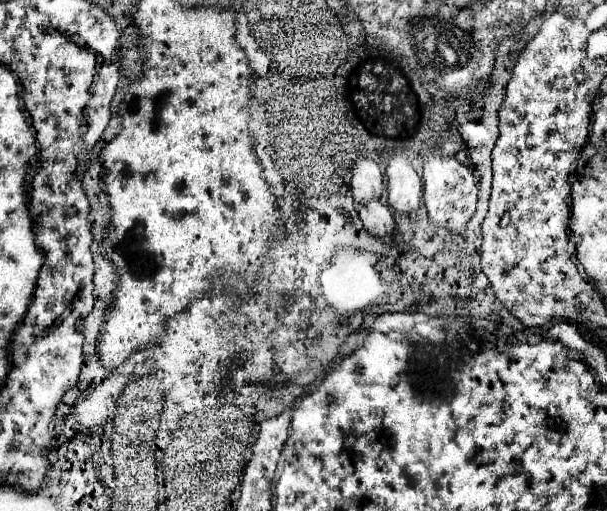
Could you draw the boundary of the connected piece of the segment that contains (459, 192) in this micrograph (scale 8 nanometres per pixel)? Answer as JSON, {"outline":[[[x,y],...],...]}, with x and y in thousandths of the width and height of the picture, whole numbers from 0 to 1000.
{"outline":[[[707,290],[697,301],[697,380],[700,380],[700,403],[707,415],[707,427],[746,454],[763,454],[773,427],[783,419],[786,399],[786,368],[783,352],[773,329],[766,329],[753,309],[730,305],[717,290]]]}

